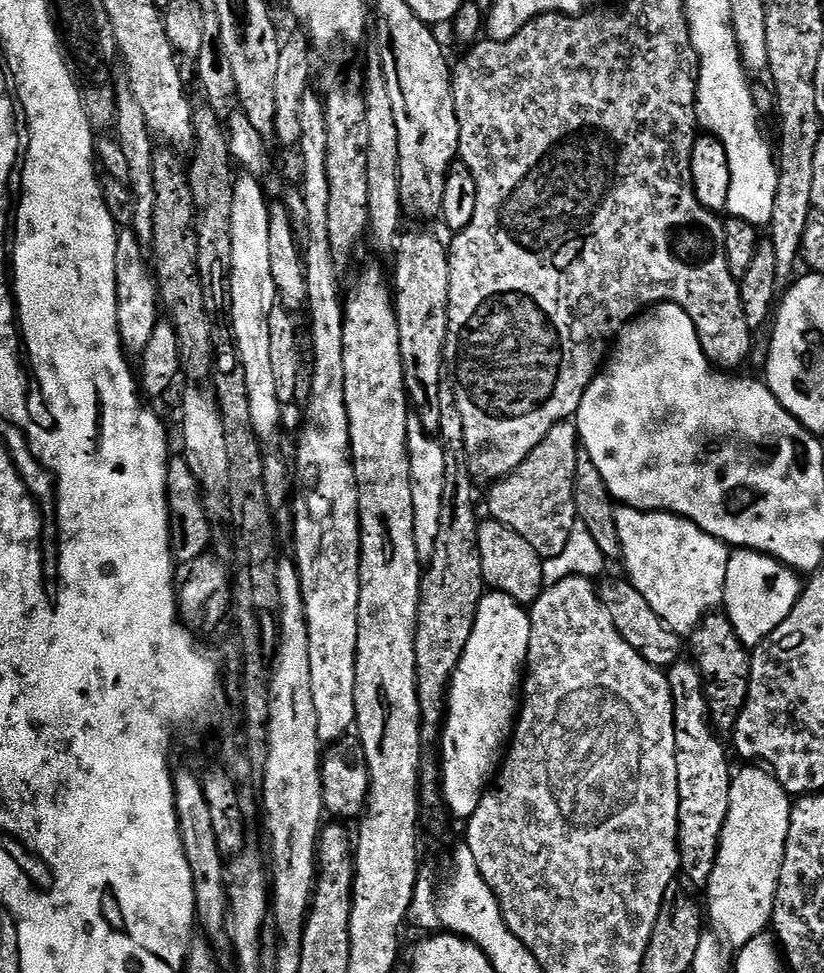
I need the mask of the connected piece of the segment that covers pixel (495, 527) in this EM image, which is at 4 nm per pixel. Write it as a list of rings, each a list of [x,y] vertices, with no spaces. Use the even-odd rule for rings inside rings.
[[[485,519],[478,530],[478,550],[482,554],[484,583],[491,591],[506,594],[525,606],[540,597],[545,589],[544,560],[522,534],[510,530],[510,526],[502,526],[502,522]]]

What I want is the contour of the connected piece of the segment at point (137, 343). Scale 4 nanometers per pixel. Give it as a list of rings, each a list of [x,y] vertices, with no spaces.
[[[130,228],[117,233],[115,250],[116,301],[118,302],[119,336],[125,349],[132,354],[139,354],[150,342],[154,326],[160,322],[159,285],[152,275],[151,267],[142,259],[143,245]]]

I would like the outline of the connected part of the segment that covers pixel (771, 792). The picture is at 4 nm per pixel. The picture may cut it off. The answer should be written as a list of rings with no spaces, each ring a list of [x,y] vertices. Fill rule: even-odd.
[[[744,766],[732,777],[728,820],[722,826],[714,870],[706,885],[707,919],[729,949],[739,950],[746,946],[750,938],[772,923],[793,803],[793,797],[767,767]]]

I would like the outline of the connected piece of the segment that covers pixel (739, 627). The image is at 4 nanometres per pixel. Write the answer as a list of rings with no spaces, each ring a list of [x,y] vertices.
[[[742,548],[729,555],[722,608],[744,647],[751,650],[758,647],[789,616],[801,591],[801,577],[782,561]]]

